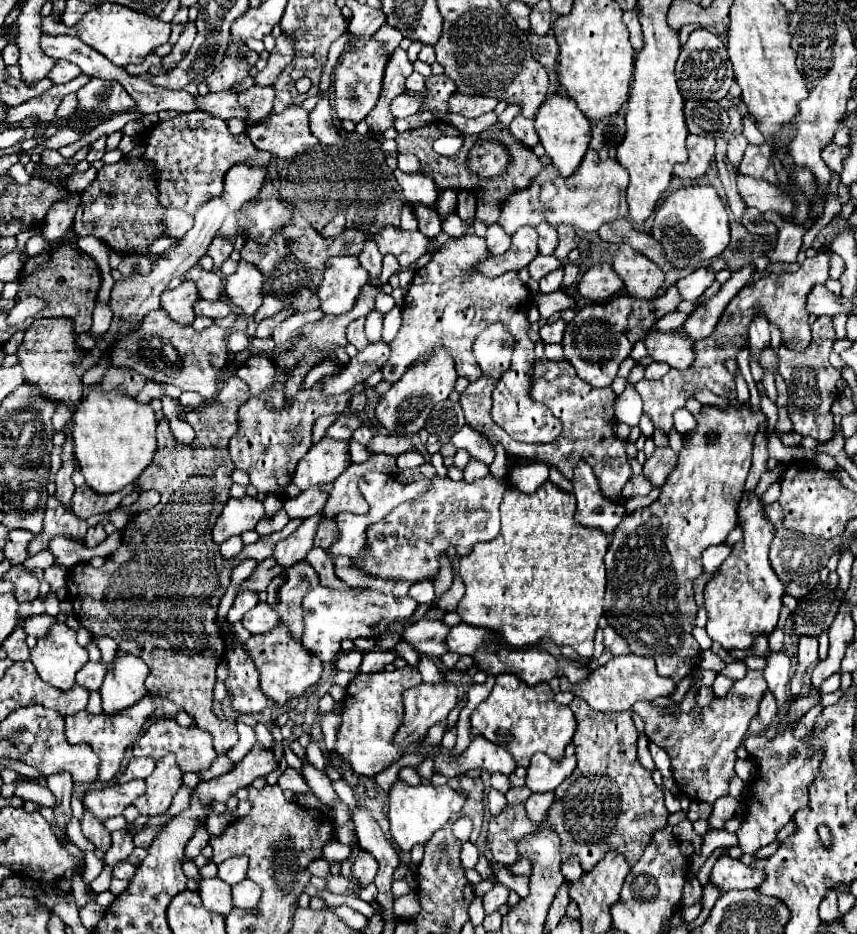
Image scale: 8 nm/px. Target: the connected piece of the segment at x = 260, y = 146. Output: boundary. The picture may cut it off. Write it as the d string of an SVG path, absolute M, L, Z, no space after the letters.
M301 106L271 114L267 120L253 124L247 134L257 150L265 150L277 160L291 160L317 146L317 138L309 130L309 112Z

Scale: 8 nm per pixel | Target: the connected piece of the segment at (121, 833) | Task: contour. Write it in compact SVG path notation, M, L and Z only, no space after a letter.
M117 830L117 832L111 832L111 836L113 836L113 844L111 844L111 848L107 850L107 856L105 856L107 866L115 866L115 862L125 860L135 848L129 830Z

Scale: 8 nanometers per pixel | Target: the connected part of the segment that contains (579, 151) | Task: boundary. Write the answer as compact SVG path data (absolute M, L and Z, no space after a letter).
M561 94L549 96L539 106L535 116L535 130L539 134L539 140L563 176L569 176L569 172L575 172L577 164L581 164L589 148L589 128L591 122L587 120L587 116L577 108L577 104L569 96L561 96Z

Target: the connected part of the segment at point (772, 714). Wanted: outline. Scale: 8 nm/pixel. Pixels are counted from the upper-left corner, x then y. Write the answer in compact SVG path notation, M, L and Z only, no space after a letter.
M769 692L765 694L765 698L761 700L759 706L759 714L751 720L749 724L749 734L763 734L765 728L777 718L777 704L773 700L773 696L769 696Z

